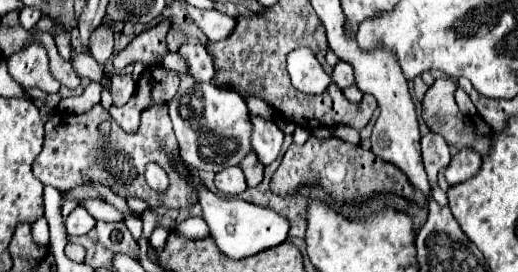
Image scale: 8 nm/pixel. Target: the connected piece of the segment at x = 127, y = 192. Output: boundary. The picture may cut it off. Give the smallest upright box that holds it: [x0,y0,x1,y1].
[33,103,197,209]

